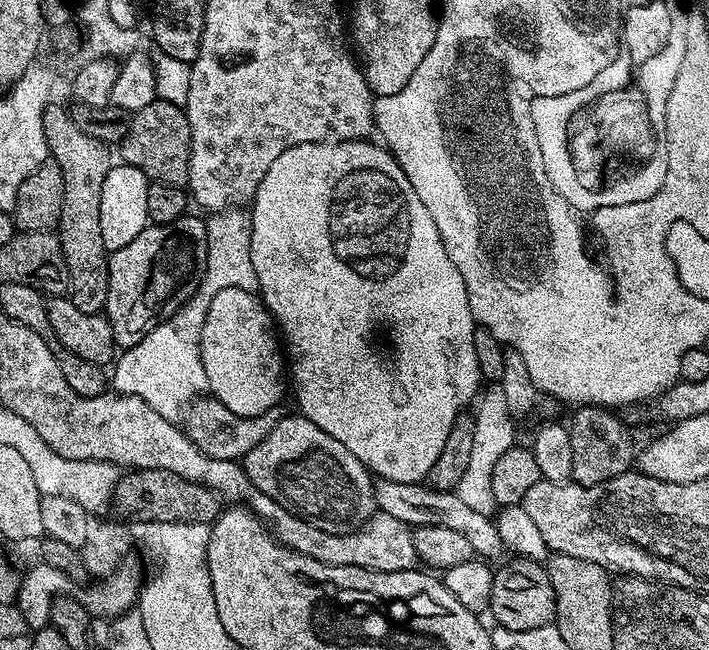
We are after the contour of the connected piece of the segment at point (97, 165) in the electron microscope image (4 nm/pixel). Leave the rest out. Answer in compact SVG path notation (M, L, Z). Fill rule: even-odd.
M56 102L49 103L45 108L42 114L42 130L46 134L49 157L56 160L58 166L62 166L64 193L62 194L62 214L58 225L58 235L70 274L68 292L74 306L78 306L78 310L82 310L86 314L103 313L108 301L109 253L104 251L102 225L98 223L98 209L102 202L102 182L106 182L106 174L110 174L114 157L108 153L111 152L109 145L98 142L98 138L90 138L90 134L86 134L83 130L78 130L78 126L72 121L69 109L67 107L59 108Z

